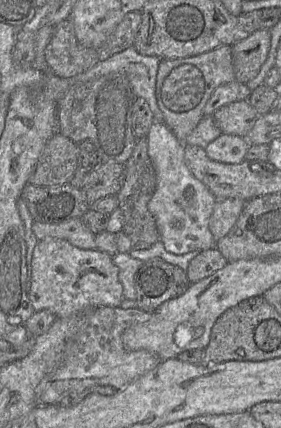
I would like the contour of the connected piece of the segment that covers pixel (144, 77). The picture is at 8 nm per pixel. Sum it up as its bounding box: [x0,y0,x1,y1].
[77,46,163,122]

